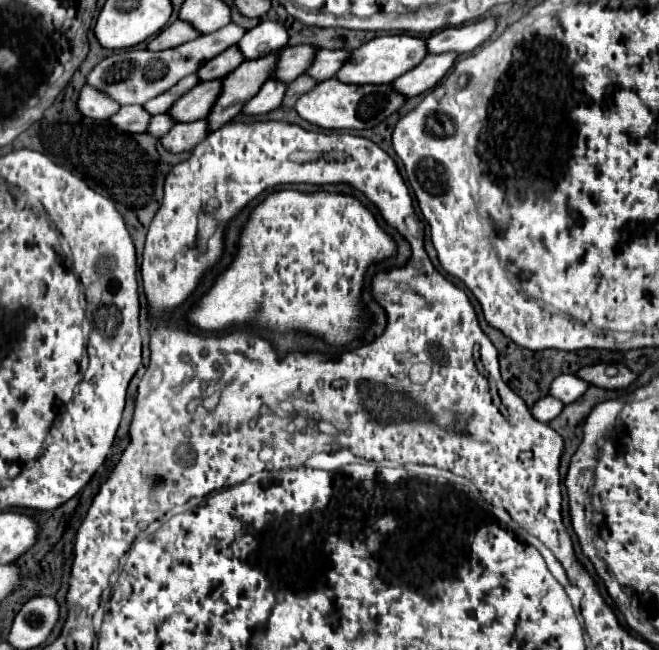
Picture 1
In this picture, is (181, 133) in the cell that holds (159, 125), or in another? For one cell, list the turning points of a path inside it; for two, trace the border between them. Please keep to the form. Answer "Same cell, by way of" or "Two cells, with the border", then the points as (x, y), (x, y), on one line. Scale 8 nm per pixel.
Two cells, with the border (159, 139), (162, 136), (164, 136), (164, 134), (167, 134), (172, 129), (172, 126), (175, 126), (175, 123)

